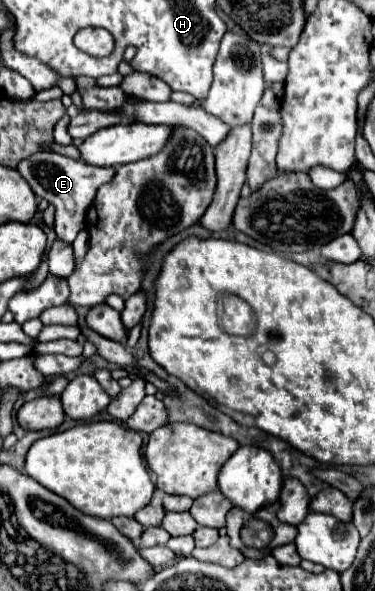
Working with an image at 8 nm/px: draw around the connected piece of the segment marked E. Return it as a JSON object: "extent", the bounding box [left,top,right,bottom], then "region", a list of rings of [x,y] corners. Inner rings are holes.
{"extent":[17,151,113,245],"region":[[[39,151],[25,157],[19,161],[17,171],[31,185],[39,199],[47,199],[51,205],[55,205],[55,233],[57,239],[67,245],[71,245],[75,237],[85,229],[85,213],[95,197],[95,191],[109,177],[113,177],[113,169],[93,169],[77,159],[53,151]]]}

